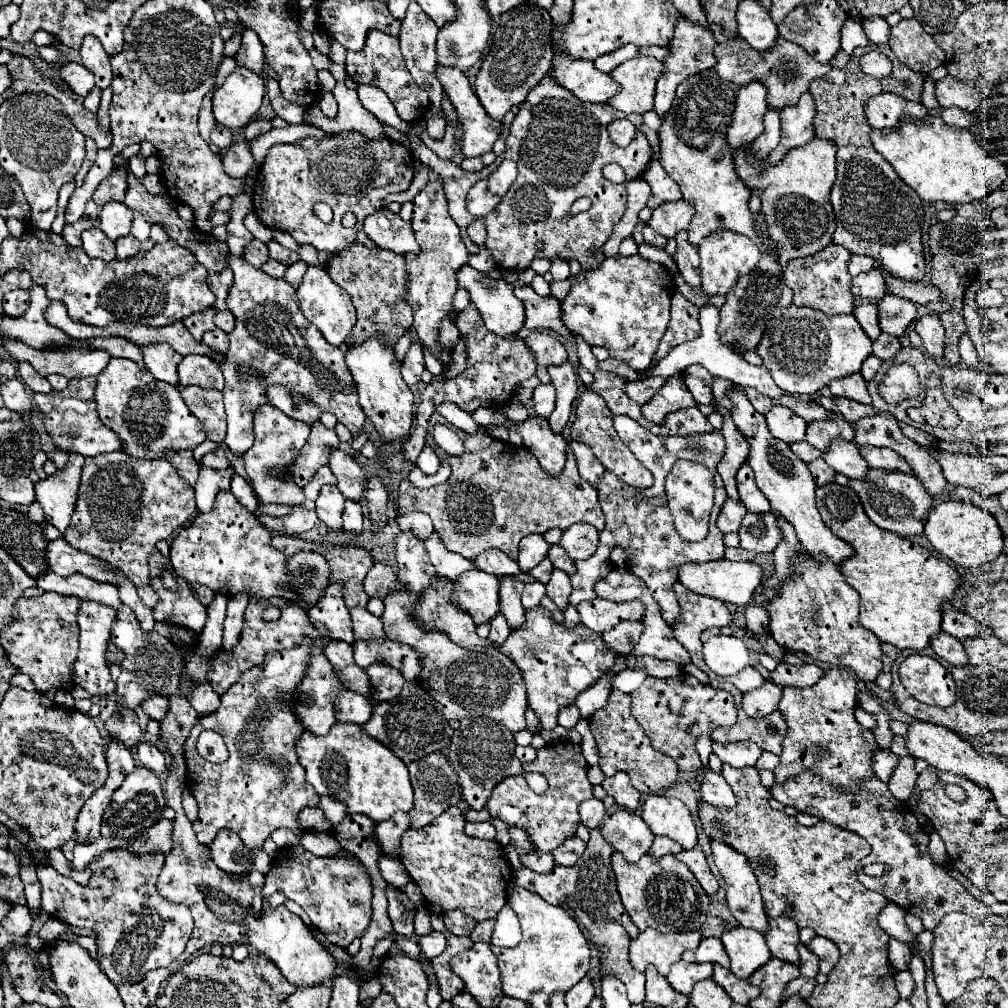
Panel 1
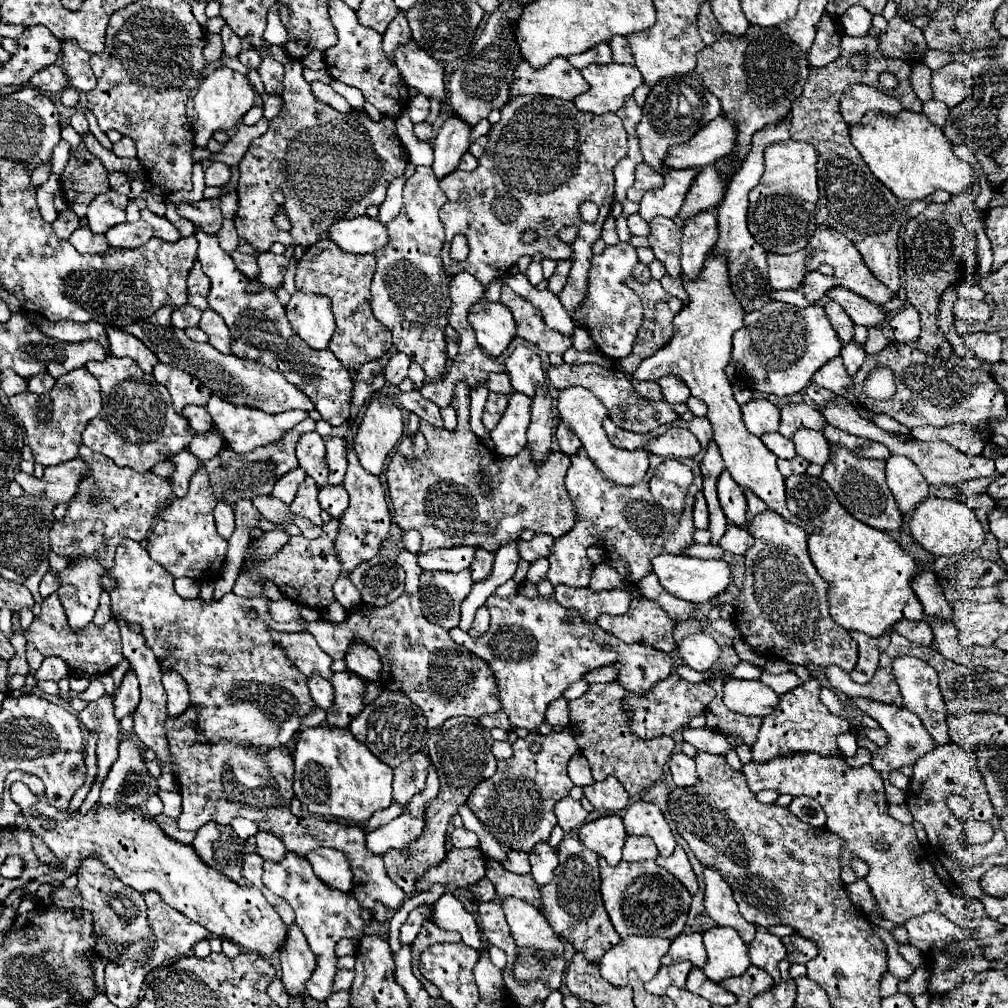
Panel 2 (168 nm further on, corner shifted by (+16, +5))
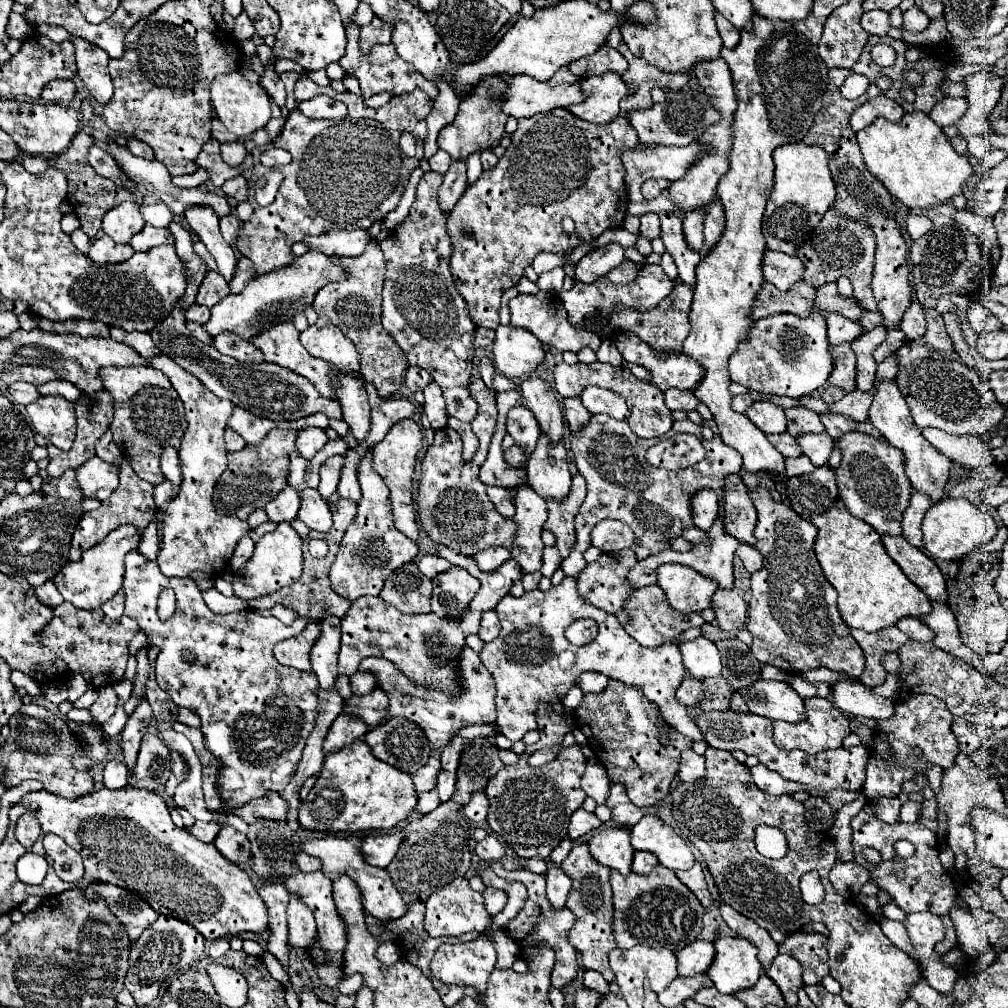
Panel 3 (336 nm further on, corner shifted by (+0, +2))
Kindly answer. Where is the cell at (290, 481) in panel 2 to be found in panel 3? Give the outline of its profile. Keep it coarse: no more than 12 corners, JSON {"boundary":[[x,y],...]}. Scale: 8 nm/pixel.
{"boundary":[[284,488],[264,510],[272,522],[292,522],[300,490]]}

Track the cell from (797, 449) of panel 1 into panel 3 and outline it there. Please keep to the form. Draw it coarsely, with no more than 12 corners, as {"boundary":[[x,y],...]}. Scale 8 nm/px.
{"boundary":[[788,432],[768,434],[784,458],[802,456],[796,438]]}

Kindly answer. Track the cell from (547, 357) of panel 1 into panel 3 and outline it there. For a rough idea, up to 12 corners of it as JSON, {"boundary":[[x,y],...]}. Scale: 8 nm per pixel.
{"boundary":[[532,376],[520,382],[526,406],[552,442],[564,418],[552,386]]}

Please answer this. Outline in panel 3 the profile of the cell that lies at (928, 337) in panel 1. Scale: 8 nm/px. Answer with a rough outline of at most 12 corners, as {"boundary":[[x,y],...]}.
{"boundary":[[918,300],[904,312],[900,328],[908,340],[922,340],[924,310]]}

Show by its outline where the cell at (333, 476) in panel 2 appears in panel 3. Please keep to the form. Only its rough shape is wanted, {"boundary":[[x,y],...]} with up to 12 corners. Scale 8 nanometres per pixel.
{"boundary":[[330,456],[320,468],[318,492],[330,498],[340,482],[342,456]]}

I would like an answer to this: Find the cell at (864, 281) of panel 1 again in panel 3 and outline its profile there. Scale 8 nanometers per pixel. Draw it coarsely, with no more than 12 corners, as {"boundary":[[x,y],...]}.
{"boundary":[[804,280],[786,292],[764,282],[752,306],[758,320],[782,312],[806,318],[816,286]]}

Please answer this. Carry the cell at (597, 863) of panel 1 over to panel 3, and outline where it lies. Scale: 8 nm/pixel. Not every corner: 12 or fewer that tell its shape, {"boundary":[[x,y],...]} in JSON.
{"boundary":[[576,842],[564,872],[576,916],[568,932],[588,970],[614,972],[610,870]]}

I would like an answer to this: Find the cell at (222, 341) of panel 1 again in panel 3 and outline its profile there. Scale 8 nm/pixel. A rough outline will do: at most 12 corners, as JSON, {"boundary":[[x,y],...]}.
{"boundary":[[186,322],[190,334],[194,338],[212,344],[212,338],[208,332],[204,332],[200,324]]}

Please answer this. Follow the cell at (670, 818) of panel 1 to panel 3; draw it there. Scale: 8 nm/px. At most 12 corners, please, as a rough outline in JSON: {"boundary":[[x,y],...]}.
{"boundary":[[654,814],[632,826],[634,850],[670,870],[694,864],[686,842]]}

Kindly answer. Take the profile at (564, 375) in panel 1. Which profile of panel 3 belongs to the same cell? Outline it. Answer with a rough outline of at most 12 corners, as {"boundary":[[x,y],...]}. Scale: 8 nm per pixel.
{"boundary":[[540,436],[528,462],[530,488],[542,498],[570,492],[568,450]]}

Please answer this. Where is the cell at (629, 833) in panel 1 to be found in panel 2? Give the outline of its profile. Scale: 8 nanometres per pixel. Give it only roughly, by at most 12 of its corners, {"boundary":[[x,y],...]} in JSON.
{"boundary":[[618,815],[582,825],[578,837],[608,865],[620,863],[626,833]]}

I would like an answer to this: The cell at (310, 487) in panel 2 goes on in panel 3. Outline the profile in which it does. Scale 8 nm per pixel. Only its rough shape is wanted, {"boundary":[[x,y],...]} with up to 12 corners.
{"boundary":[[304,488],[298,520],[328,532],[332,512],[316,488]]}

